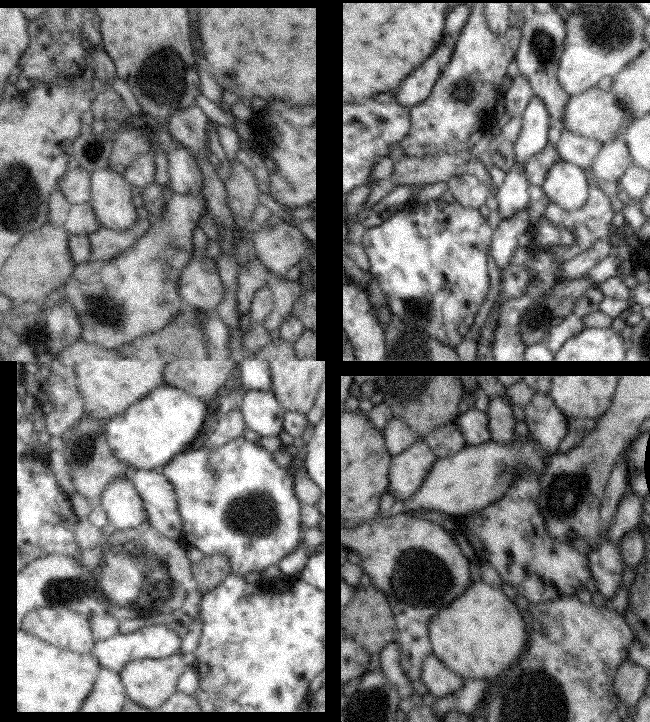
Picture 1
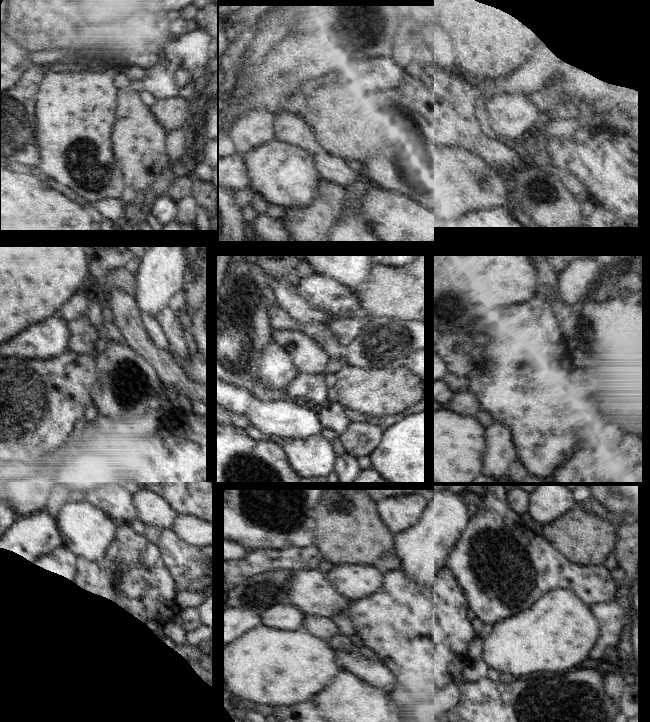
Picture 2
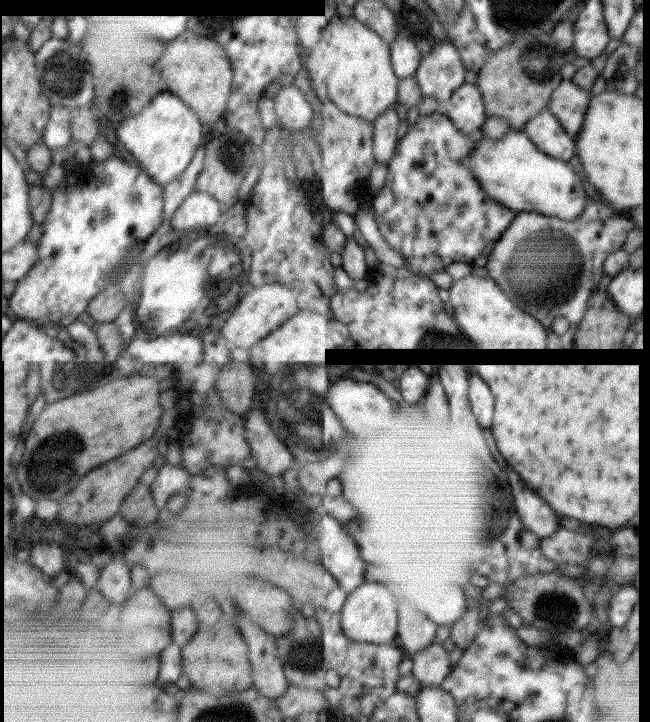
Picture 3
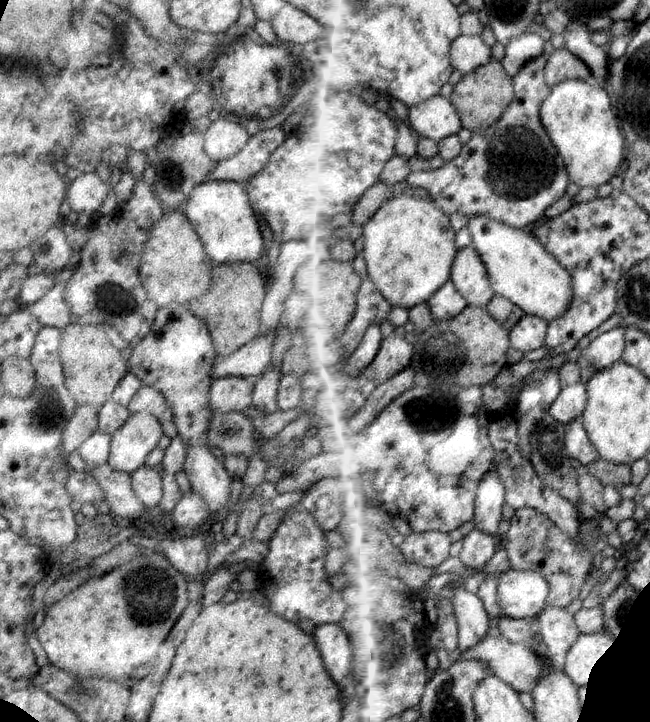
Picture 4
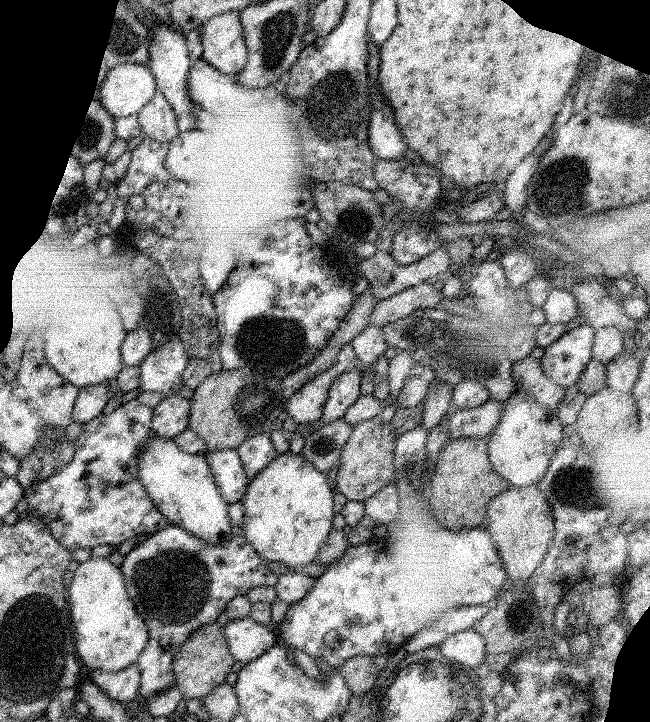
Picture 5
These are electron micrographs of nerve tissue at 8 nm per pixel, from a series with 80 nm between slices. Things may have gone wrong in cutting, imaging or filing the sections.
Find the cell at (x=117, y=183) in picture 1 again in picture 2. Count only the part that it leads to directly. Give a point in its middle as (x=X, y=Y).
(x=285, y=175)

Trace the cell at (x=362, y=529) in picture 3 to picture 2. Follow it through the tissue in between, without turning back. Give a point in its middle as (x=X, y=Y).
(x=27, y=487)

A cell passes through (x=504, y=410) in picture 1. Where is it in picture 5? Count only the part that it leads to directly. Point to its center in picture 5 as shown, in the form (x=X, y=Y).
(x=98, y=499)

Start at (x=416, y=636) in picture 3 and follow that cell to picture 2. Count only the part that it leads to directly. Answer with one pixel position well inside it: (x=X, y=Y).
(x=117, y=502)

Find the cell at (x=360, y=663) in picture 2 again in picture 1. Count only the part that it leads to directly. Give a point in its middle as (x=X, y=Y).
(x=547, y=425)

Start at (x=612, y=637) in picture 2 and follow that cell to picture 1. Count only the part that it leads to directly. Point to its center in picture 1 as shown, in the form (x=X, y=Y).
(x=439, y=680)

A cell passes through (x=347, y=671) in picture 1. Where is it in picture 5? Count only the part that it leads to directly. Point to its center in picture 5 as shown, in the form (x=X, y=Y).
(x=222, y=704)

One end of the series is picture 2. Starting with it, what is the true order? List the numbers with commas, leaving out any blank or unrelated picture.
2, 3, 5, 4, 1

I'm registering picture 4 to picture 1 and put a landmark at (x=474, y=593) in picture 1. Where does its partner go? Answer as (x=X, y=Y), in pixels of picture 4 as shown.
(x=574, y=172)

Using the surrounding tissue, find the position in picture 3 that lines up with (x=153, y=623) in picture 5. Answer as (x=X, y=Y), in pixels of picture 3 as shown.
(x=540, y=313)

